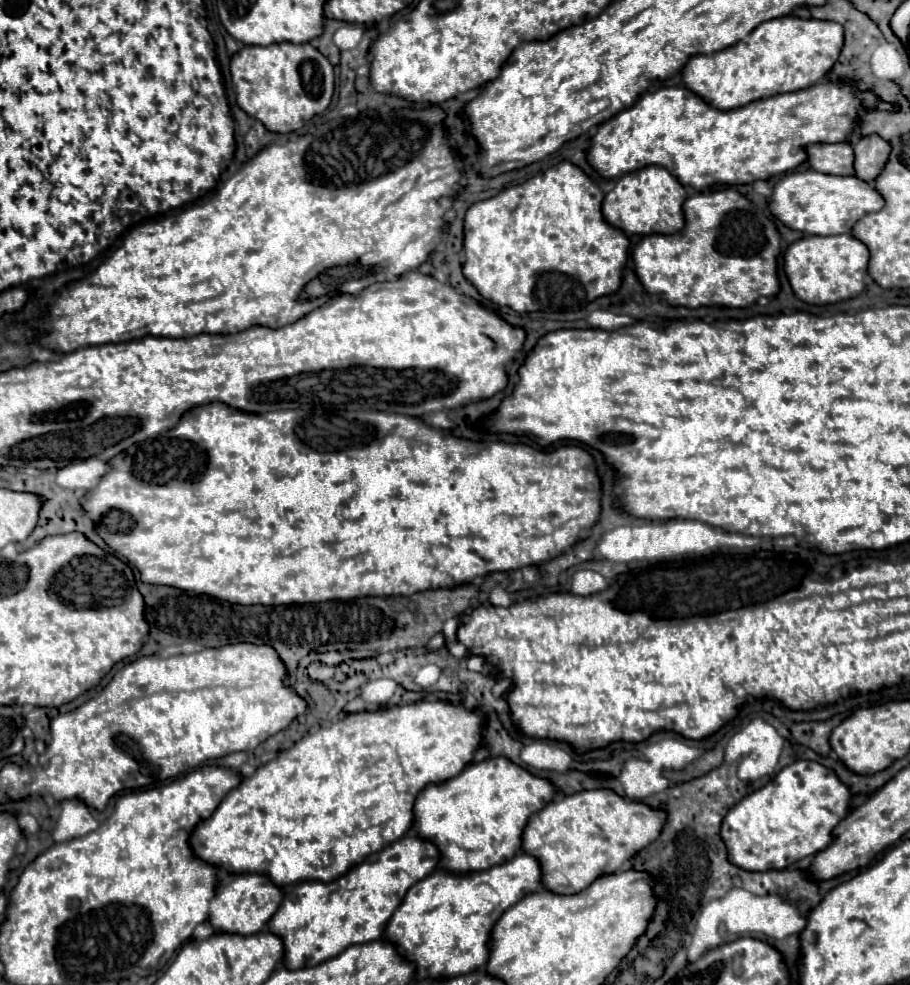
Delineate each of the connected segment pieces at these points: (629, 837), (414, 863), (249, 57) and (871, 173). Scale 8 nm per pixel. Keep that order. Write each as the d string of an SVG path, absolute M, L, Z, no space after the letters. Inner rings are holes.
M609 789L581 791L569 797L559 797L551 801L547 807L543 807L541 811L537 811L537 815L531 815L521 835L521 849L523 853L533 855L541 863L541 885L547 891L553 891L557 895L575 895L577 891L583 891L585 887L589 887L593 879L615 873L637 851L641 851L653 839L657 839L663 823L665 823L665 811L651 809L649 805L643 805L637 801L627 803L625 799L621 799Z
M403 837L369 855L361 865L327 885L321 881L303 881L285 887L281 907L267 921L267 929L273 935L281 935L285 943L285 967L315 967L339 955L349 945L381 939L387 921L401 905L407 889L425 875L431 875L437 863L439 851L433 843L421 841L419 837Z
M283 41L267 47L245 45L231 57L231 81L237 89L237 105L275 133L291 133L301 129L313 115L319 115L329 107L333 95L333 67L311 43L295 45Z
M867 135L859 139L859 143L853 147L855 175L859 179L865 179L867 183L875 181L887 163L889 151L891 151L891 145L879 135Z

